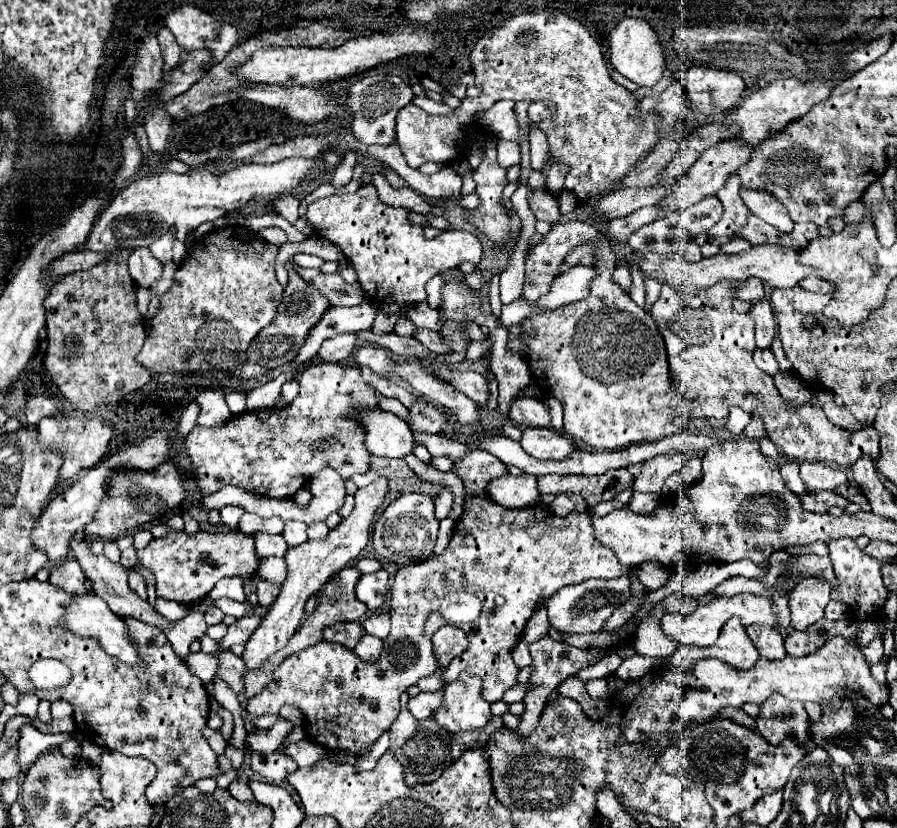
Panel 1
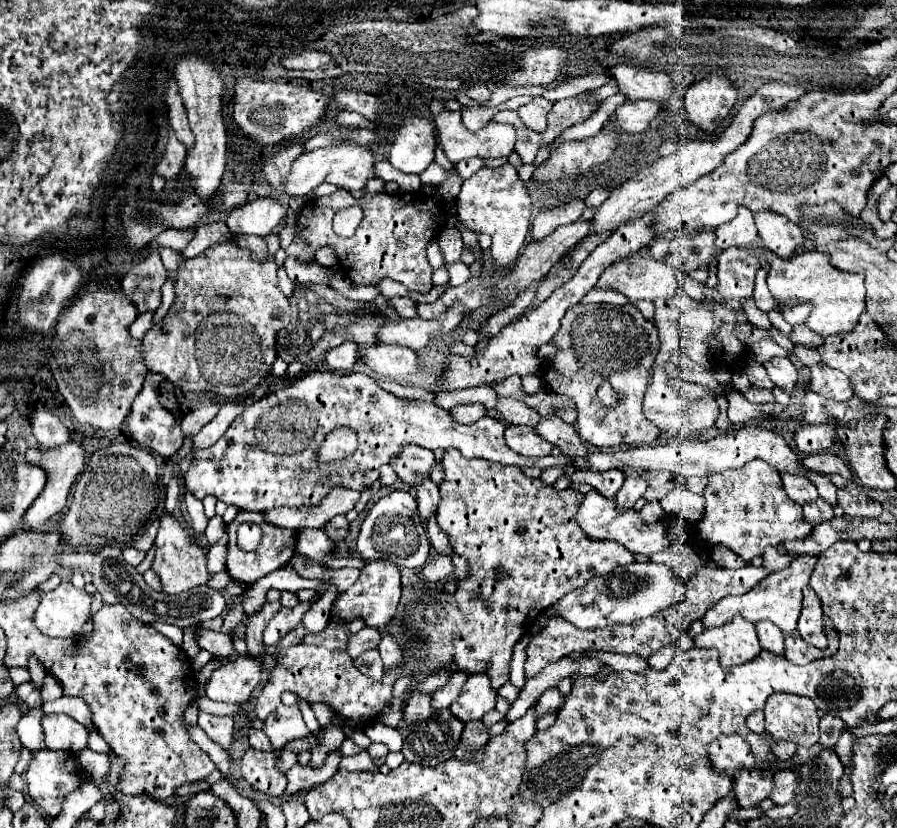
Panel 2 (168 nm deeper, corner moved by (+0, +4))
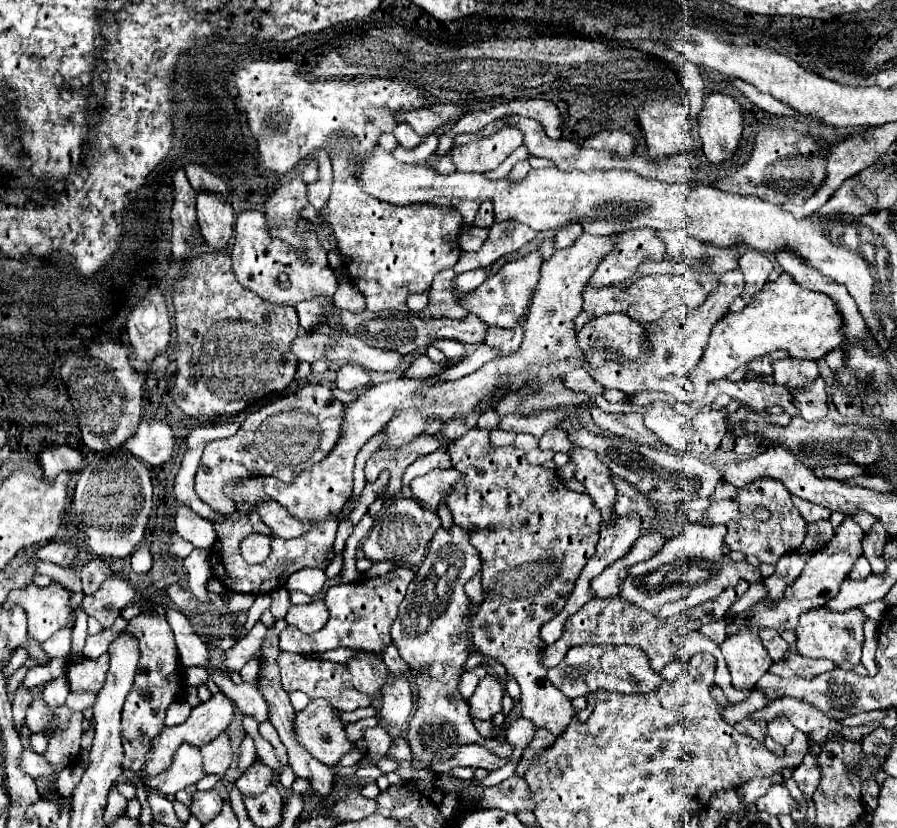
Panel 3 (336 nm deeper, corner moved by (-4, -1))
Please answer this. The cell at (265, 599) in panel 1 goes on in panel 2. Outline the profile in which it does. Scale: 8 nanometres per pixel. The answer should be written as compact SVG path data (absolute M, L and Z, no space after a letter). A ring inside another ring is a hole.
M266 603L262 607L260 613L256 613L254 617L248 617L246 621L246 645L248 651L256 657L260 657L260 661L266 661L266 645L262 643L262 633L268 625L268 621L276 615L276 611L280 611L280 603Z

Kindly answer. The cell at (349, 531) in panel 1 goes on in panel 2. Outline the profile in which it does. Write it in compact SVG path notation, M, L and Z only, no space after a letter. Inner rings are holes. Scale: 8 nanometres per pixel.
M250 655L216 669L206 685L206 697L222 703L244 703L260 683L262 663Z

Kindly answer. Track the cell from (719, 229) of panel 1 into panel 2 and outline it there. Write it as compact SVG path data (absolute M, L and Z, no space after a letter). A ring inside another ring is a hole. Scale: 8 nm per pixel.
M740 207L736 219L716 229L716 245L720 249L728 249L732 245L746 247L754 243L756 239L758 239L758 231L754 225L754 215L746 207Z

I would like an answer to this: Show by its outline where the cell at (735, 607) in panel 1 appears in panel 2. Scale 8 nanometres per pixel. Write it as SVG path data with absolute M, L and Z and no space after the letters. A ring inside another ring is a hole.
M800 555L800 559L794 559L786 569L768 575L766 579L762 579L752 591L740 595L740 597L724 597L720 603L716 603L716 607L712 607L702 623L704 627L720 627L726 625L728 621L732 621L736 615L744 615L744 619L756 623L756 621L772 621L776 627L782 629L784 635L792 635L796 631L796 623L798 623L798 615L802 609L802 589L808 587L810 583L810 575L814 571L816 565L816 557L812 555Z

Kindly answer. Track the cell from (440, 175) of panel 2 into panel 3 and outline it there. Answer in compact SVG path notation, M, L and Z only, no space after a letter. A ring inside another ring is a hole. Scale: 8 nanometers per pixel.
M528 310L524 312L524 316L518 320L516 328L499 328L489 326L487 329L485 343L492 348L498 348L502 352L502 356L508 356L512 352L516 352L520 348L520 342L524 338L524 320L528 318Z

